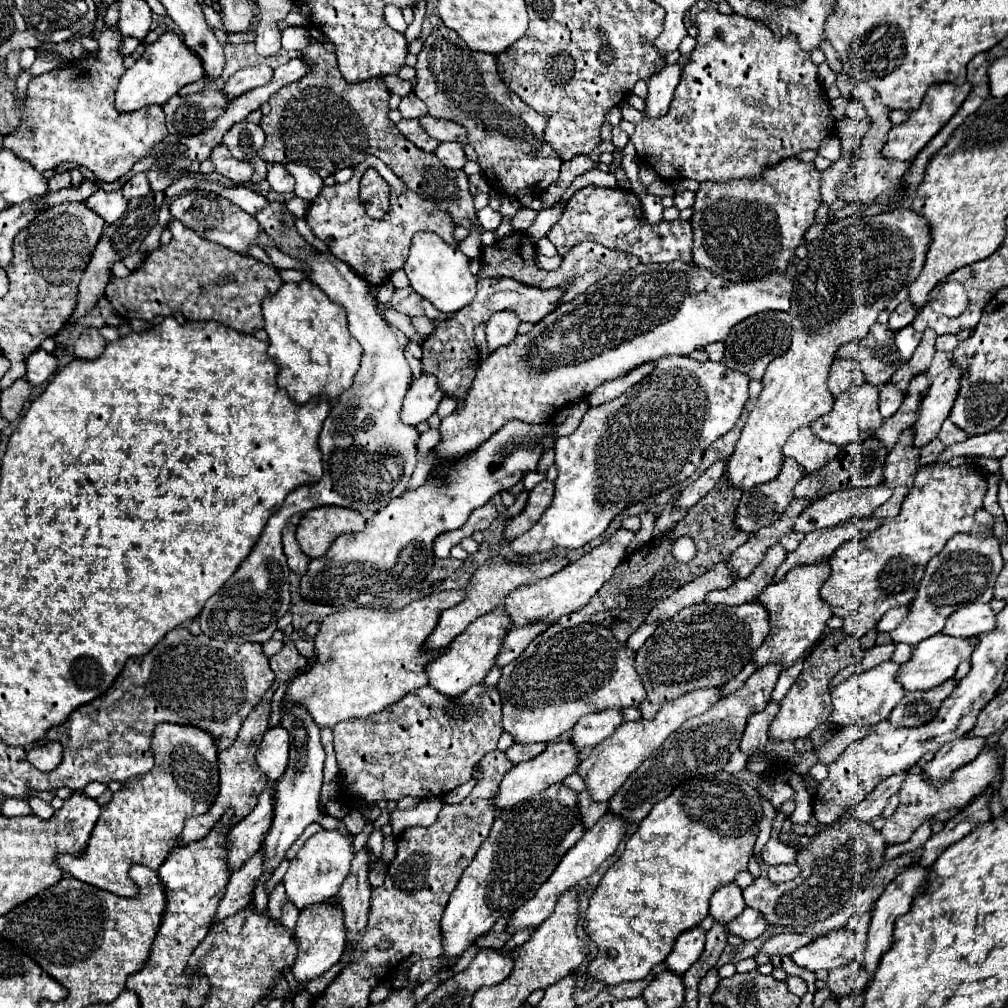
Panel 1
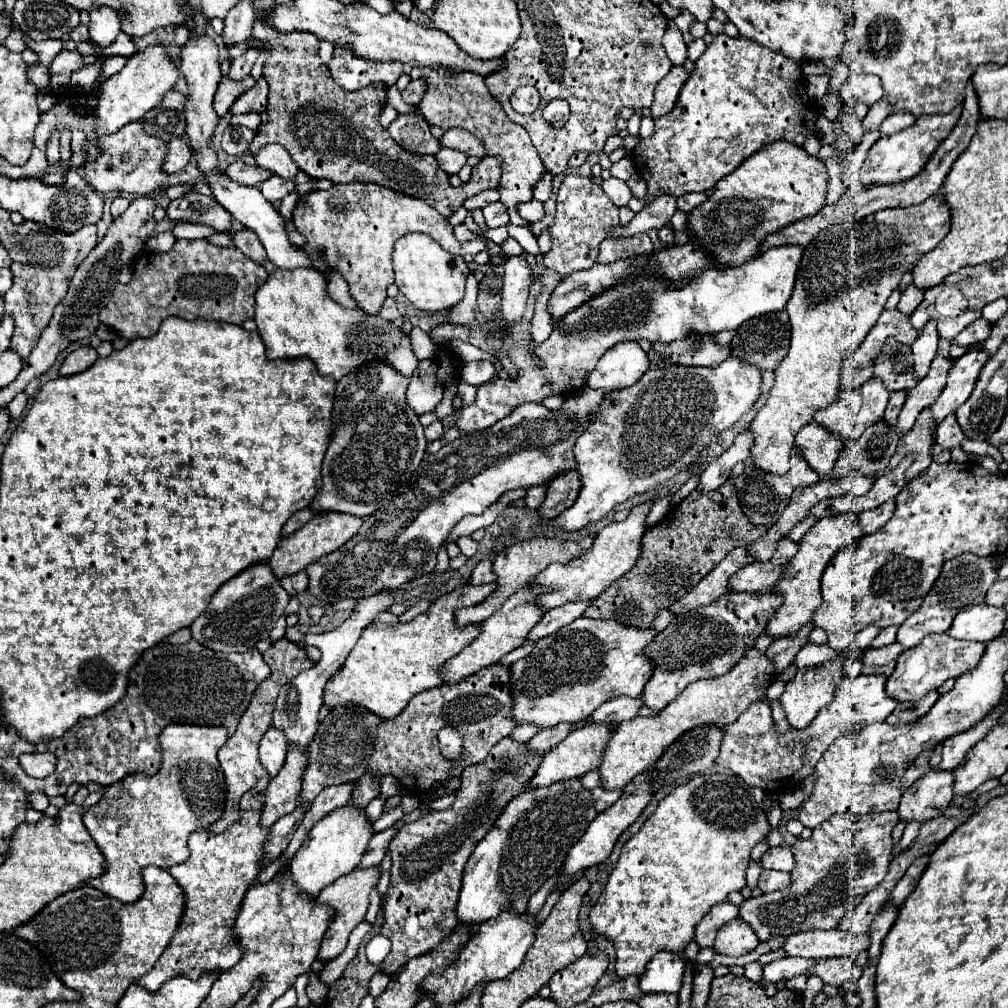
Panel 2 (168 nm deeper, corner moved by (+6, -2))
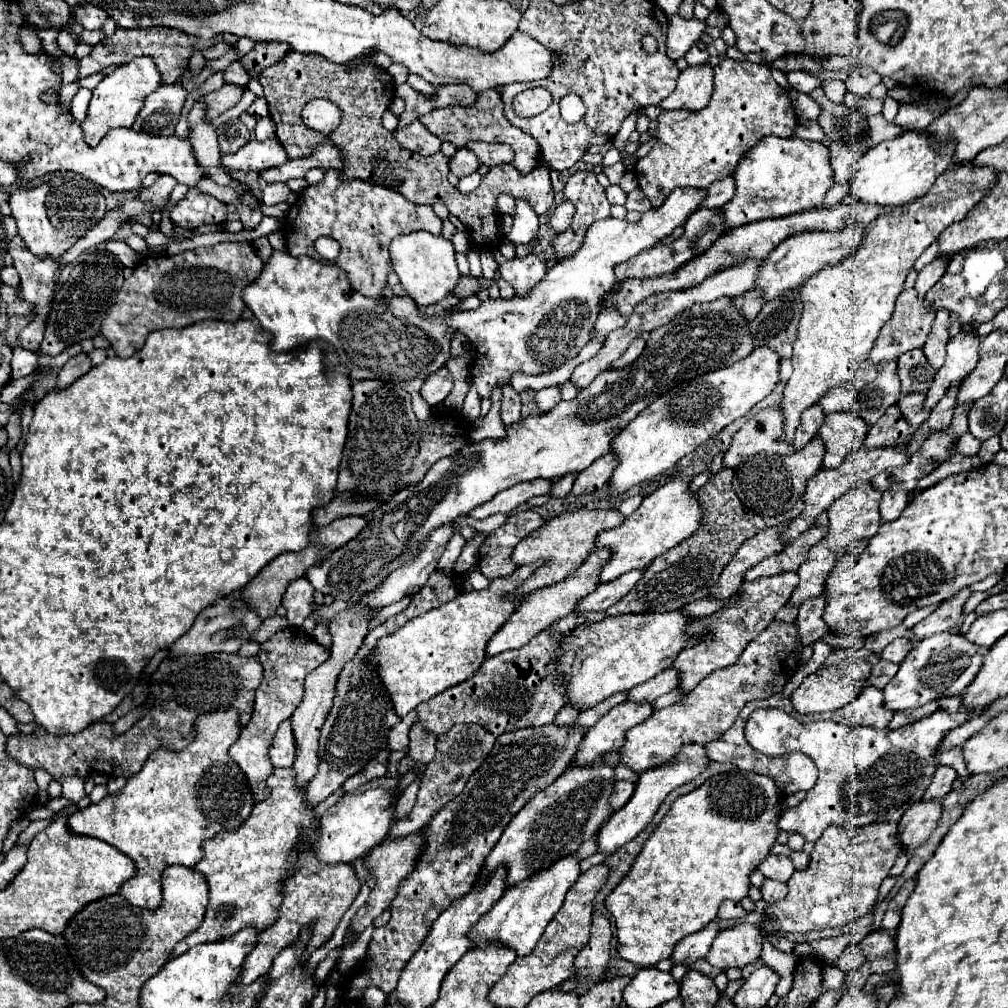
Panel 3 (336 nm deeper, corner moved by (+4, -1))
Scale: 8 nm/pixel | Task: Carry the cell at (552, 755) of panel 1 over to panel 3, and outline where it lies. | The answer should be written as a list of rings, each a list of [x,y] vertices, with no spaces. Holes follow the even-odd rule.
[[[620,703],[614,709],[610,709],[596,725],[592,725],[578,751],[574,753],[572,767],[586,767],[598,761],[602,755],[610,751],[618,751],[620,745],[624,745],[624,733],[646,721],[652,715],[652,705],[636,705],[636,703]]]

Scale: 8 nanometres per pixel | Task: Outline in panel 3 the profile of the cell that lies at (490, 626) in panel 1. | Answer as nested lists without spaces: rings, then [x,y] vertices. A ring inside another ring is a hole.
[[[594,549],[590,553],[590,557],[580,565],[580,569],[576,569],[574,573],[570,573],[566,579],[540,587],[536,591],[532,591],[530,595],[526,595],[526,599],[516,607],[516,611],[508,617],[508,621],[494,633],[494,637],[488,641],[486,645],[486,655],[498,655],[502,651],[510,651],[516,647],[524,647],[534,635],[538,635],[540,631],[544,631],[546,627],[550,627],[554,621],[566,617],[572,611],[572,605],[576,605],[576,601],[584,595],[588,595],[588,591],[596,589],[596,577],[600,573],[600,565],[604,565],[604,557],[608,557],[608,553],[604,553],[602,549]]]

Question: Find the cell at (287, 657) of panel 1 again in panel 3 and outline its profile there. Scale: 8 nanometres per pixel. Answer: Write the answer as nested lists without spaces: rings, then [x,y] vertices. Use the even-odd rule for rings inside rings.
[[[288,627],[284,631],[278,631],[270,641],[262,643],[258,659],[264,667],[264,679],[260,687],[256,689],[256,701],[254,701],[254,711],[252,719],[248,725],[240,729],[238,741],[228,749],[228,755],[236,761],[236,765],[242,769],[246,775],[246,781],[250,785],[254,801],[262,801],[268,797],[268,787],[266,779],[272,775],[274,767],[268,757],[268,747],[270,741],[282,721],[286,721],[296,705],[302,701],[304,693],[304,677],[314,671],[320,663],[324,663],[330,657],[330,653],[320,647],[312,637],[308,637],[302,629]]]

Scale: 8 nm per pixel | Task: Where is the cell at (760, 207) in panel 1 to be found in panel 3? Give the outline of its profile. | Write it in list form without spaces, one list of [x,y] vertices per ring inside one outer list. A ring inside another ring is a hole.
[[[764,137],[738,163],[734,181],[734,197],[718,209],[726,229],[820,207],[826,191],[834,185],[834,171],[830,167],[828,147],[822,143],[808,143],[800,137]]]

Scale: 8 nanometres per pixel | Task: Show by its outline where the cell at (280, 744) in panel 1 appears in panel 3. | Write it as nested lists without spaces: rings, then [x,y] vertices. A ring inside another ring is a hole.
[[[284,721],[272,739],[270,761],[274,767],[292,767],[292,753],[296,753],[292,741],[292,729],[290,721]]]

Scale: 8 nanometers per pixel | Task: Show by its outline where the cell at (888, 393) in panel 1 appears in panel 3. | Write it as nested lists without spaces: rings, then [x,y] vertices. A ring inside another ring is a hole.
[[[908,393],[908,395],[900,397],[896,403],[902,417],[906,419],[906,423],[912,425],[914,429],[918,429],[922,425],[922,421],[928,417],[928,411],[922,407],[922,401],[924,401],[924,393]]]

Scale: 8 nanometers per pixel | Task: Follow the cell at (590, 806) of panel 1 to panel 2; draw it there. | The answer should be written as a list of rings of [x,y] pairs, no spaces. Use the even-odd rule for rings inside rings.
[[[594,788],[592,790],[592,798],[596,800],[596,810],[598,812],[610,808],[620,796],[622,796],[622,790],[606,790],[606,788]]]

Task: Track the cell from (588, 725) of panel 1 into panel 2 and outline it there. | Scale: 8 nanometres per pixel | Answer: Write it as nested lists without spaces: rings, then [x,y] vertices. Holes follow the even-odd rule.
[[[610,698],[590,716],[592,722],[610,722],[620,724],[624,720],[632,720],[638,716],[638,710],[644,706],[642,698]]]

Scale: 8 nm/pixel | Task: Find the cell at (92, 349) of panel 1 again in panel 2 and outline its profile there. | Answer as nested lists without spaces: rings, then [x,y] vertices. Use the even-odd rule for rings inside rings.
[[[82,346],[78,350],[74,350],[72,354],[66,356],[66,360],[60,366],[60,376],[72,376],[72,374],[80,374],[86,368],[90,368],[94,362],[98,360],[98,354],[92,346]]]

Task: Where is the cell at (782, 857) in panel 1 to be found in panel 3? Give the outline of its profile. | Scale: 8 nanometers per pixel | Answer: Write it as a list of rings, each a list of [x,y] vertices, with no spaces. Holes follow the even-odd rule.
[[[770,853],[758,867],[758,871],[768,877],[768,879],[776,879],[776,881],[788,881],[790,875],[794,873],[794,863],[788,855],[774,855]]]

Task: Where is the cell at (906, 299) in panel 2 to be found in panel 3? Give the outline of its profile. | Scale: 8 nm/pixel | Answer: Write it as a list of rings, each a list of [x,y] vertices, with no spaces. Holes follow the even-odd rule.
[[[934,259],[930,265],[926,265],[926,267],[918,273],[918,279],[916,279],[916,285],[914,285],[918,297],[924,297],[926,291],[928,291],[930,287],[934,287],[934,283],[944,275],[946,263],[948,263],[948,259]]]

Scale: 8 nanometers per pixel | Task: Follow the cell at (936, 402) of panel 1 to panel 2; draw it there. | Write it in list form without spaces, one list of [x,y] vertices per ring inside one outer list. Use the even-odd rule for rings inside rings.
[[[974,344],[968,348],[964,356],[954,360],[954,366],[948,376],[948,384],[932,406],[932,414],[936,416],[938,422],[942,422],[942,418],[952,414],[970,398],[970,394],[974,392],[974,382],[978,380],[978,374],[986,358],[990,358],[990,354],[980,350],[980,344]]]

